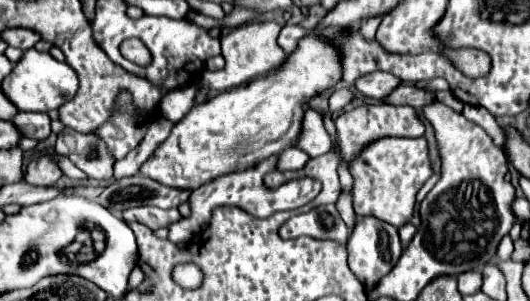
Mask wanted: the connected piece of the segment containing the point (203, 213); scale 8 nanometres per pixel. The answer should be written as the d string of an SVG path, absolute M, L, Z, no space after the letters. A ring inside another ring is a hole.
M270 157L264 163L260 163L256 169L248 169L248 171L242 171L242 173L230 173L230 175L224 175L224 177L218 177L210 185L204 185L204 187L198 187L196 191L192 191L192 195L190 195L192 217L190 219L180 219L178 223L172 223L168 227L168 231L170 231L168 241L188 243L198 231L202 231L202 227L206 227L206 223L210 221L212 209L218 207L218 205L236 205L236 207L252 209L258 203L262 203L264 201L264 189L266 189L264 183L262 183L262 177L266 173L274 171L274 167L276 167L276 157Z

